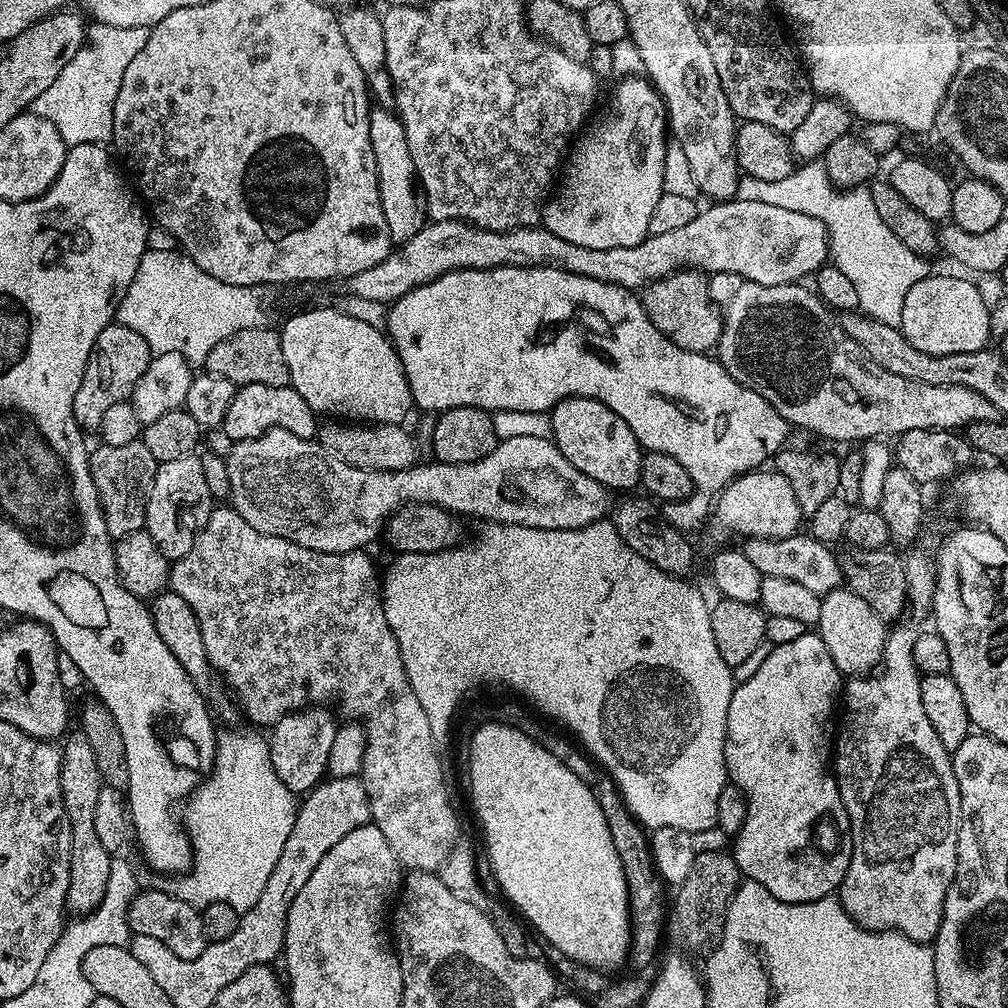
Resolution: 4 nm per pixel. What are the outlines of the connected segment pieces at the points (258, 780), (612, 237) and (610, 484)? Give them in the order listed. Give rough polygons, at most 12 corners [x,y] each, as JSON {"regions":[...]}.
{"regions":[[[221,731],[167,891],[252,908],[297,797],[267,739]],[[624,78],[542,213],[590,250],[638,246],[665,192],[664,100]],[[558,402],[550,438],[579,472],[640,484],[644,452],[610,406]]]}

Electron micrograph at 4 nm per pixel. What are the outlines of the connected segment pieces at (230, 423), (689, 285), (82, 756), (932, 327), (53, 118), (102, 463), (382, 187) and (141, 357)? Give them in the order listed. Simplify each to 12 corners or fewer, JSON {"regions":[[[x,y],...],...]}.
{"regions":[[[239,385],[222,432],[316,440],[318,413],[290,386]],[[705,273],[643,289],[650,322],[682,350],[708,354],[724,322]],[[63,737],[70,818],[67,911],[102,902],[113,853],[94,831],[98,774],[90,738]],[[970,281],[910,286],[899,329],[926,354],[966,354],[993,335]],[[87,25],[34,105],[65,144],[112,138],[149,29]],[[140,440],[101,443],[88,465],[106,530],[143,529],[158,461]],[[369,111],[382,214],[405,244],[426,223],[399,116]],[[113,322],[98,334],[72,409],[81,429],[131,397],[153,355]]]}

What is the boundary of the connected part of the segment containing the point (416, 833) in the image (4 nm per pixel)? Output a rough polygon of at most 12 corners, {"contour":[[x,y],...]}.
{"contour":[[213,507],[170,588],[254,723],[337,700],[401,866],[460,824],[364,550]]}

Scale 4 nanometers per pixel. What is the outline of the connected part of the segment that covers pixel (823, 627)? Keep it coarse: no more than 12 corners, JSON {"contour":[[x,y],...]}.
{"contour":[[841,586],[820,598],[818,634],[845,677],[884,659],[886,622]]}

